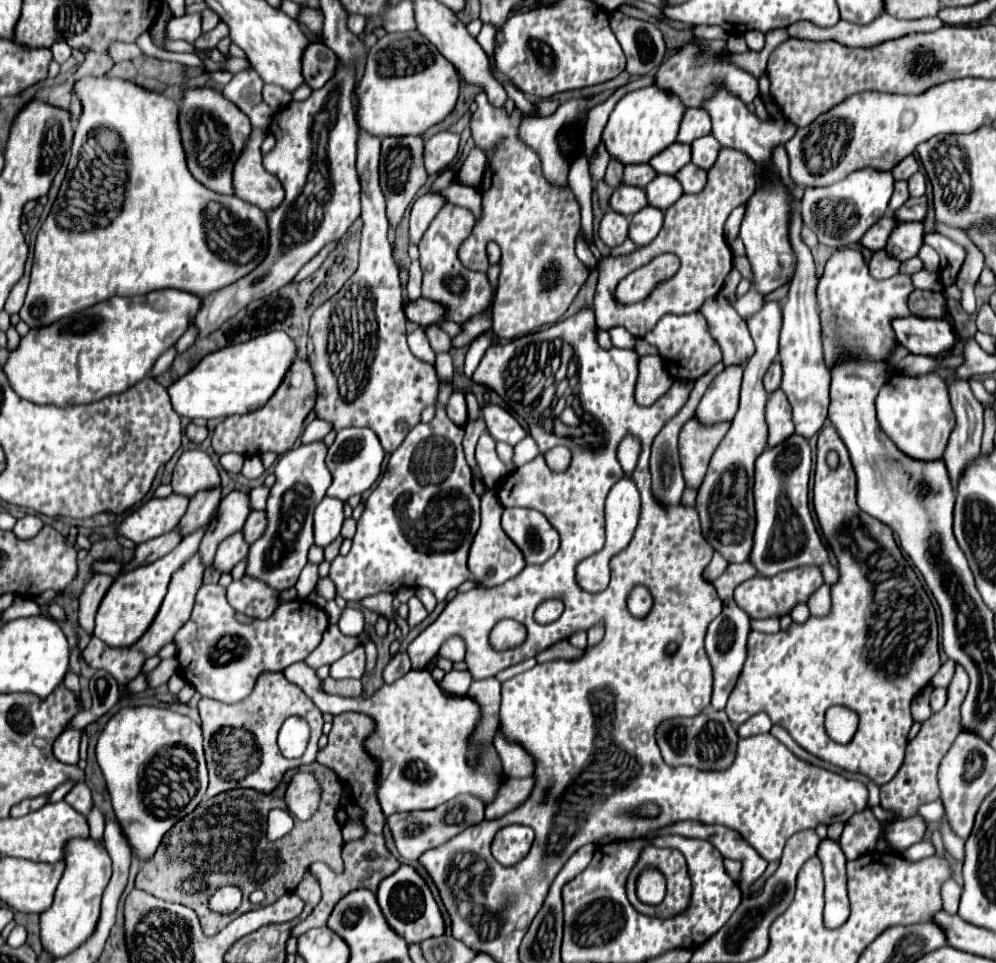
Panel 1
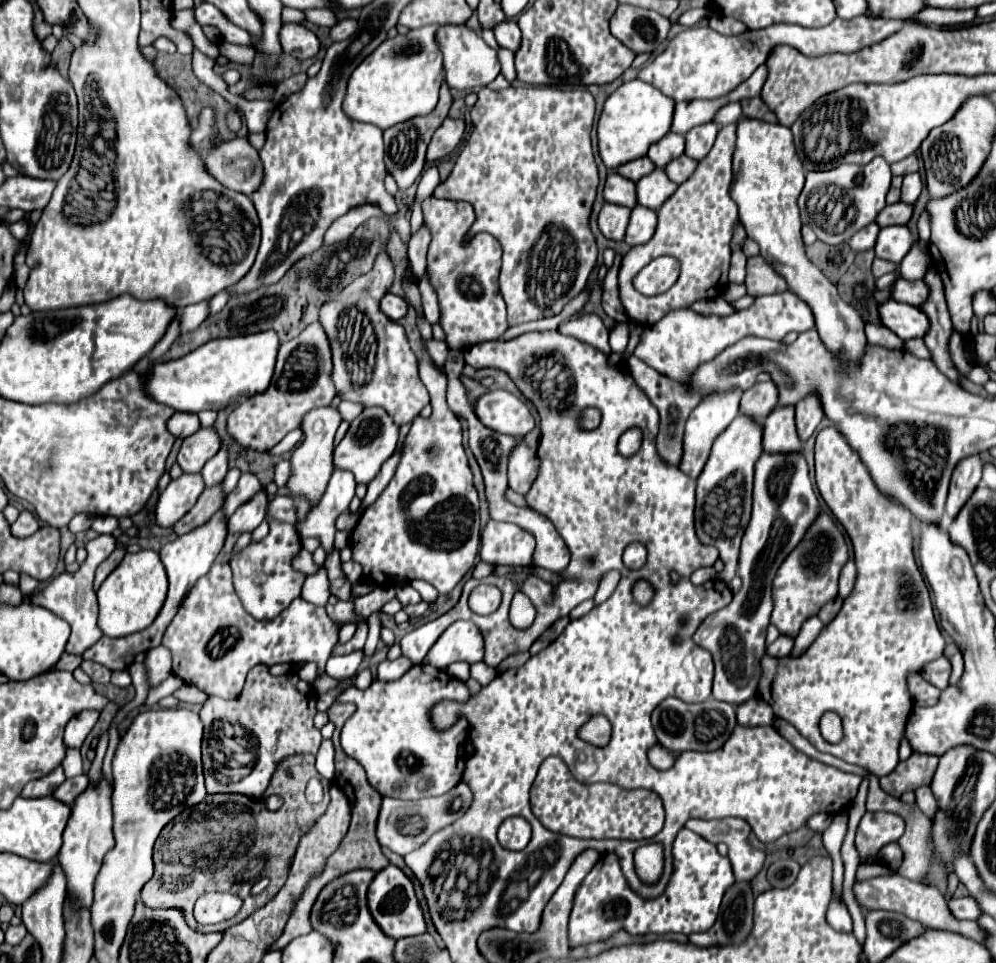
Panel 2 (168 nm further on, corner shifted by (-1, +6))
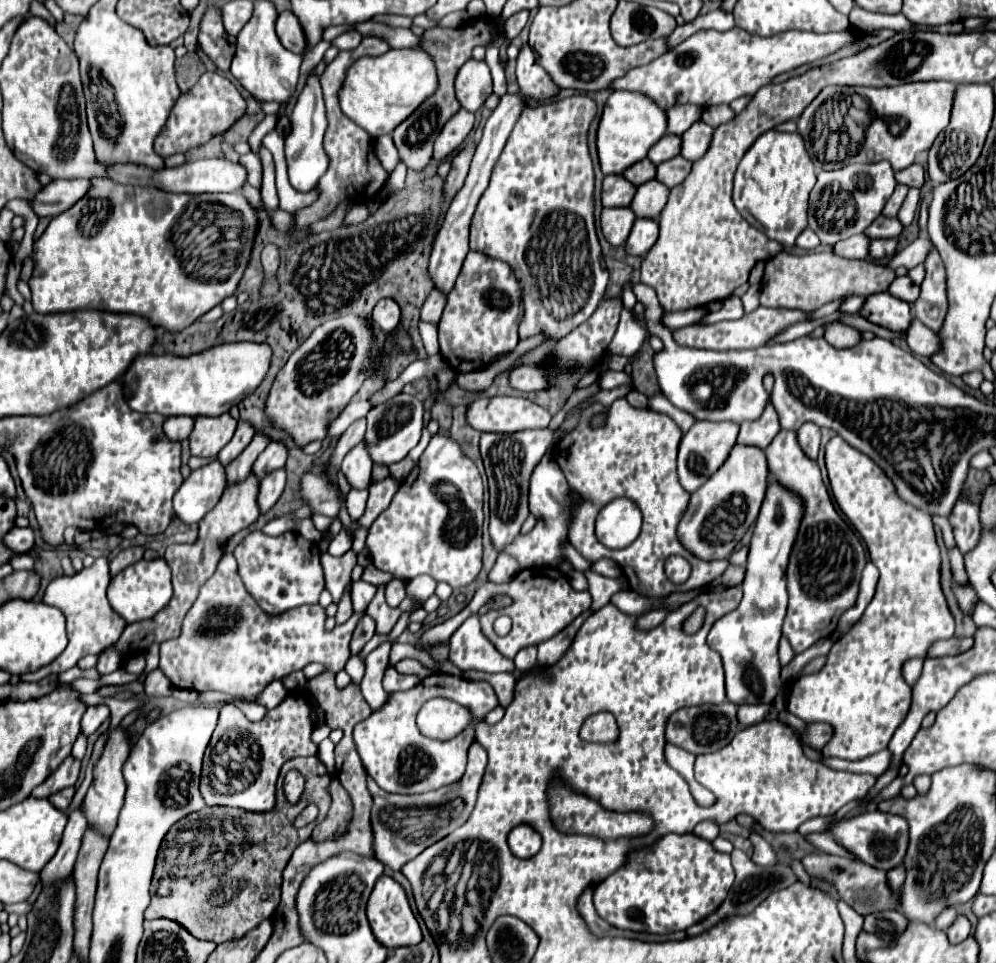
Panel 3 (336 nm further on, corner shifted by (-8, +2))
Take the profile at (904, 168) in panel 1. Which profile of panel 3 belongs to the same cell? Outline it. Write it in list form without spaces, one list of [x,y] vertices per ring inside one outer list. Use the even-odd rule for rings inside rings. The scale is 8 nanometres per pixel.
[[[914,163],[908,169],[902,169],[896,173],[896,181],[906,187],[922,187],[924,185],[924,169],[922,165]]]

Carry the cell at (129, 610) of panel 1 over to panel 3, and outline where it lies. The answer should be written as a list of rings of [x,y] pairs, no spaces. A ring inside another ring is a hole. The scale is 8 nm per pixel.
[[[158,557],[154,561],[142,559],[134,565],[126,567],[116,577],[112,577],[112,581],[108,585],[108,601],[110,601],[112,609],[120,617],[124,617],[126,623],[136,623],[136,621],[154,617],[160,609],[164,609],[168,605],[170,597],[172,597],[170,567],[166,565],[166,561],[162,557]]]

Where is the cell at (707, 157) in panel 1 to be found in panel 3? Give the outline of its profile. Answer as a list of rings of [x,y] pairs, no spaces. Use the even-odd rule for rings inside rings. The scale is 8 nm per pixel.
[[[696,121],[684,135],[682,135],[682,149],[680,149],[680,155],[686,157],[688,161],[698,161],[708,145],[710,145],[710,139],[712,139],[712,133],[714,129],[710,125],[706,125],[704,121]]]

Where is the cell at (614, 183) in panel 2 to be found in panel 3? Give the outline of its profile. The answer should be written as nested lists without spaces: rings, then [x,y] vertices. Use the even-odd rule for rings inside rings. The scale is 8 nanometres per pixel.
[[[608,175],[602,181],[602,205],[604,207],[628,207],[636,187],[622,175]]]

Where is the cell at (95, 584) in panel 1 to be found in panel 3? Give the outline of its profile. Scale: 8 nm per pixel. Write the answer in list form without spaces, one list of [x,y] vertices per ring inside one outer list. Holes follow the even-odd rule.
[[[128,547],[128,549],[122,549],[112,561],[110,561],[110,573],[112,575],[118,575],[122,569],[126,569],[128,565],[140,561],[144,555],[144,547]]]

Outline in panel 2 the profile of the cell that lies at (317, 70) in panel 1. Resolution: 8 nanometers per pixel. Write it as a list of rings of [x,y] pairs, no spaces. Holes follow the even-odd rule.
[[[285,23],[281,27],[281,47],[291,57],[305,61],[319,53],[321,43],[313,31],[299,23]]]

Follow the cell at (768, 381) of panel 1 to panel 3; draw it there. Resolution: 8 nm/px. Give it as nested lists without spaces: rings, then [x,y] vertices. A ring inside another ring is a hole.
[[[768,403],[768,407],[764,409],[764,413],[758,421],[746,421],[740,425],[738,443],[766,449],[772,443],[772,439],[778,435],[778,431],[780,431],[778,413],[774,411],[772,403]]]

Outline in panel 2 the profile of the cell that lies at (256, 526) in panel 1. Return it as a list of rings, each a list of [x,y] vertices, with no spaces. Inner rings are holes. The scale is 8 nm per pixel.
[[[275,497],[273,501],[269,501],[267,515],[273,517],[273,519],[277,519],[277,521],[295,523],[295,507],[293,507],[293,503],[291,503],[289,497]]]

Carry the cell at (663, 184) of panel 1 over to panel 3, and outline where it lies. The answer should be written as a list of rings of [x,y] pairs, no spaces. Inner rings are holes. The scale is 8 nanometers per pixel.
[[[656,179],[642,183],[636,187],[636,195],[630,203],[630,209],[636,213],[636,217],[658,219],[660,211],[664,209],[664,205],[668,201],[668,193],[670,193],[670,189]]]

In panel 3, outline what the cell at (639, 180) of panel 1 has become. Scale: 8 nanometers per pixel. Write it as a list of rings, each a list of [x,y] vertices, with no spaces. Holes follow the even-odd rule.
[[[642,159],[642,161],[634,163],[634,165],[630,165],[630,169],[626,169],[622,175],[632,185],[638,187],[638,185],[642,185],[642,183],[646,183],[646,181],[650,181],[650,179],[656,177],[656,165],[650,159]]]

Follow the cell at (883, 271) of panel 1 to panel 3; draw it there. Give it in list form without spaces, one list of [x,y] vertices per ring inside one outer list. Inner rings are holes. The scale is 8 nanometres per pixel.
[[[778,253],[770,261],[766,261],[764,277],[762,277],[762,307],[782,307],[782,309],[802,309],[814,311],[830,301],[854,297],[854,295],[872,295],[878,291],[888,291],[890,283],[894,281],[894,269],[886,265],[878,265],[868,259],[852,261],[836,257],[834,253],[806,253],[806,255],[792,255],[792,253]]]

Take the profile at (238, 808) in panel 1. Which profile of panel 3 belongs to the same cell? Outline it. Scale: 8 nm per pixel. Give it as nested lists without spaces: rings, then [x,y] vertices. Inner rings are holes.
[[[296,757],[290,759],[288,763],[282,765],[280,777],[278,777],[278,787],[276,787],[276,805],[274,809],[266,811],[266,813],[248,813],[242,809],[230,809],[230,807],[206,807],[208,813],[202,813],[206,817],[214,817],[214,821],[218,819],[220,823],[224,823],[224,831],[222,831],[222,839],[220,845],[216,845],[214,853],[220,855],[216,859],[190,859],[190,843],[184,847],[184,843],[176,845],[176,855],[168,857],[168,847],[160,849],[160,857],[156,859],[156,869],[154,869],[154,893],[152,893],[152,903],[144,913],[144,919],[170,919],[176,921],[178,925],[182,925],[188,933],[192,933],[196,939],[206,939],[206,941],[214,941],[216,945],[224,943],[224,941],[236,941],[242,939],[248,931],[256,929],[262,921],[270,919],[278,907],[280,901],[280,885],[282,885],[282,871],[288,863],[288,859],[292,857],[292,851],[310,837],[314,825],[318,821],[322,821],[326,817],[326,811],[330,807],[330,795],[328,795],[328,783],[330,783],[330,775],[324,767],[324,763],[318,757]],[[290,769],[296,769],[304,775],[306,783],[304,783],[304,793],[300,797],[298,803],[288,803],[288,799],[284,797],[282,791],[282,781],[286,777],[286,773]],[[314,803],[318,807],[318,819],[302,829],[296,829],[292,825],[294,817],[308,805]]]

